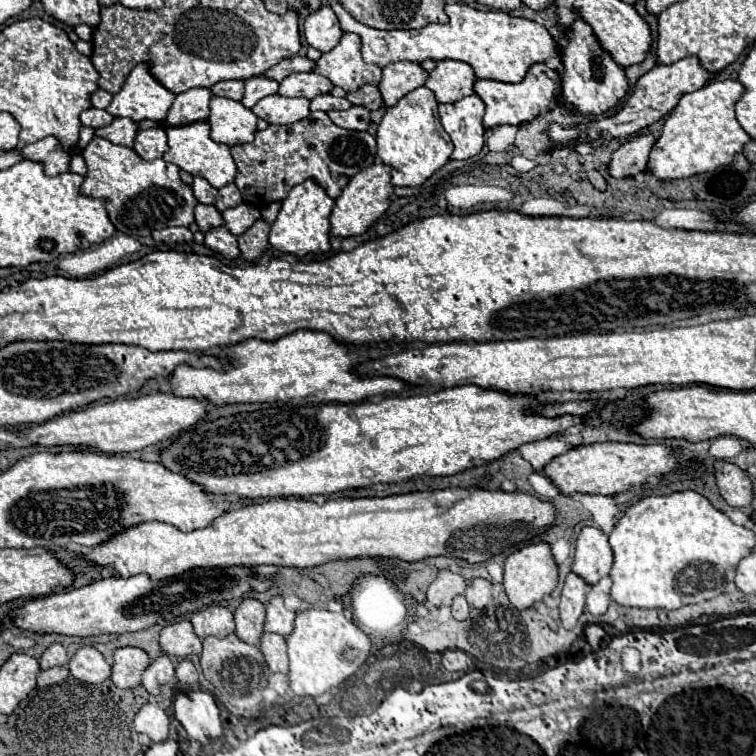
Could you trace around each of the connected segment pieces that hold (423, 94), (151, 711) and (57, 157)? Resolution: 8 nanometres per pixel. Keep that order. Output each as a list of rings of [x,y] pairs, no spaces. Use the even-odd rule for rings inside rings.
[[[426,86],[412,90],[402,96],[396,106],[388,108],[376,134],[378,158],[392,166],[392,184],[394,186],[420,186],[434,172],[448,164],[452,154],[452,142],[442,122],[438,118],[438,102],[434,92]]]
[[[144,704],[134,716],[134,728],[152,742],[164,742],[170,736],[170,718],[156,704]]]
[[[46,136],[34,144],[26,144],[22,150],[22,156],[34,162],[42,162],[46,166],[48,176],[56,176],[70,170],[70,152],[62,148],[58,138]]]

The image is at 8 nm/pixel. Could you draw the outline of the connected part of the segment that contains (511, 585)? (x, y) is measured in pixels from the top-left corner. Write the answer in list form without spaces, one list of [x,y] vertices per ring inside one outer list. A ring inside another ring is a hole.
[[[536,542],[528,544],[516,552],[512,552],[506,558],[504,564],[504,590],[510,598],[510,602],[518,608],[530,608],[532,604],[540,602],[544,596],[548,596],[558,584],[558,566],[554,562],[554,556],[550,552],[550,544],[546,542]]]

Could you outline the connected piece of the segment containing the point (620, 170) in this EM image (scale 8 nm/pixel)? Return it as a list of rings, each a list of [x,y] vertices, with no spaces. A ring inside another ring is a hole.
[[[638,134],[624,142],[614,154],[610,162],[610,174],[614,178],[634,176],[648,168],[648,156],[654,148],[656,138],[652,134]]]

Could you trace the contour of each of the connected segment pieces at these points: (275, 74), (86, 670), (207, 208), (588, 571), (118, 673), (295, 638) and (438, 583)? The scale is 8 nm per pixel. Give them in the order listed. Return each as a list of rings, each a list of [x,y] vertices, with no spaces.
[[[292,56],[272,66],[268,72],[264,72],[264,76],[282,82],[282,78],[288,78],[294,72],[310,72],[310,70],[314,70],[314,60],[308,60],[306,56]]]
[[[82,646],[70,660],[70,672],[82,682],[102,684],[110,676],[110,664],[96,648]]]
[[[198,204],[194,208],[194,216],[196,216],[196,224],[202,232],[208,232],[210,228],[216,228],[216,226],[224,224],[222,214],[212,204]]]
[[[584,526],[576,540],[572,572],[576,572],[588,584],[596,584],[612,570],[612,564],[614,556],[608,544],[608,534],[604,534],[600,528]]]
[[[118,648],[114,650],[112,682],[118,688],[134,688],[142,680],[142,672],[150,664],[148,652],[142,648]]]
[[[310,608],[296,616],[296,626],[288,636],[290,688],[296,696],[318,696],[342,684],[370,656],[370,638],[342,612]]]
[[[440,570],[428,588],[428,602],[434,606],[450,606],[454,596],[464,594],[466,580],[450,570]]]

